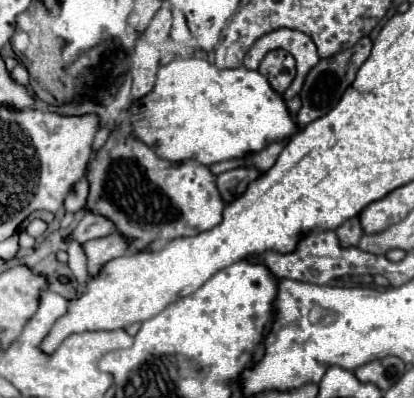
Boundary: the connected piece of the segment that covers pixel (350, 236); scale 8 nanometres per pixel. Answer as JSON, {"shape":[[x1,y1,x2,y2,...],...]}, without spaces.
{"shape":[[356,215,354,219,348,219,346,223,342,223,342,227,338,227,336,235,338,235,340,243,346,245,346,247,348,247,348,245,358,245,360,237,364,235,362,225,360,225,360,215]]}

